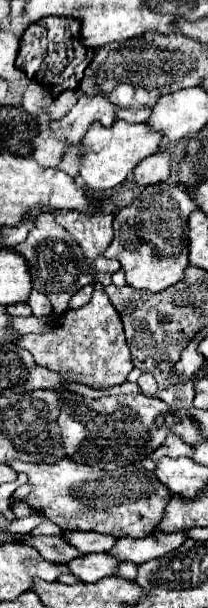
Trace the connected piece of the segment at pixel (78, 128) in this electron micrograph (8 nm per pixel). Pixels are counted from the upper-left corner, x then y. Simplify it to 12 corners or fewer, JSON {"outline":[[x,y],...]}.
{"outline":[[81,95],[67,117],[53,121],[55,137],[71,145],[93,121],[115,123],[117,105],[107,95]]}

